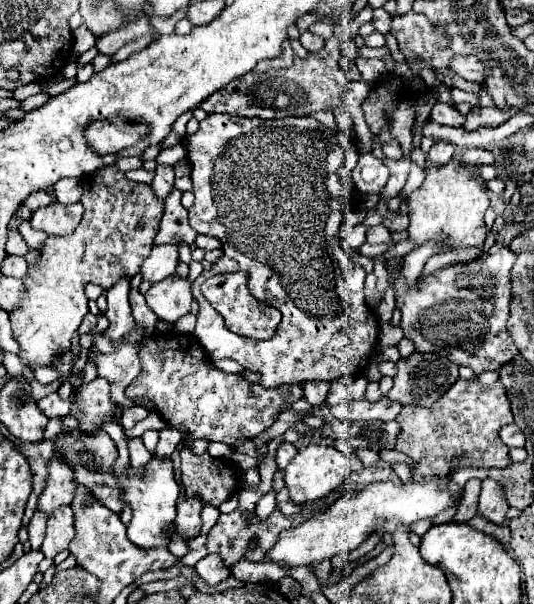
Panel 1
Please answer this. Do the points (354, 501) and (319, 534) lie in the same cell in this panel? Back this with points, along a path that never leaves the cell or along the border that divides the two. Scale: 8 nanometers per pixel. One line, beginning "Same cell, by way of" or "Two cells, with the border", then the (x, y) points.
Same cell, by way of (350, 516), (341, 524)

